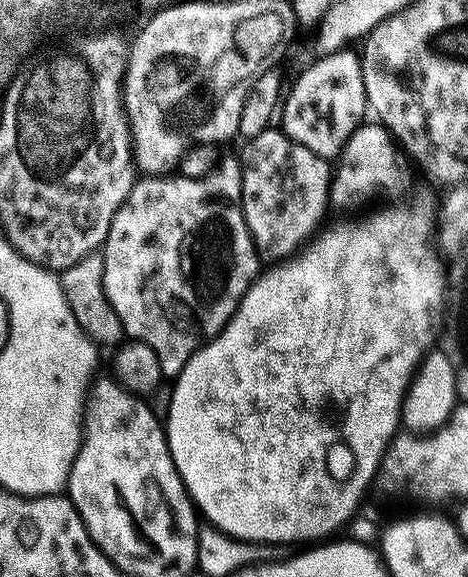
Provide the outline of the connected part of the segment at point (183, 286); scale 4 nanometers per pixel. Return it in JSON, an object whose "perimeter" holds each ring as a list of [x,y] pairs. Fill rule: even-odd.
{"perimeter":[[[225,157],[208,176],[171,175],[175,174],[151,174],[148,180],[136,179],[101,245],[105,294],[113,310],[117,310],[117,318],[121,318],[123,331],[157,354],[157,362],[161,362],[167,378],[178,376],[191,355],[223,331],[261,272],[259,254],[243,217],[240,157]]]}

